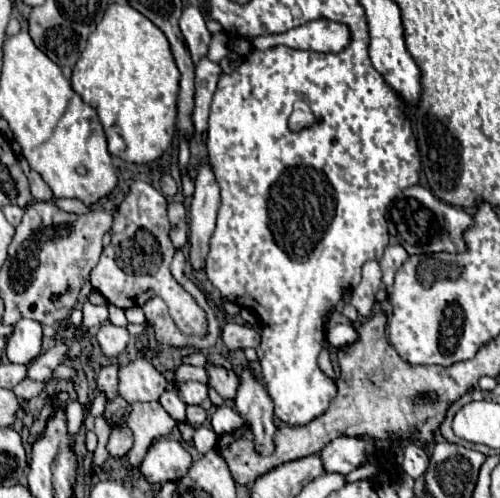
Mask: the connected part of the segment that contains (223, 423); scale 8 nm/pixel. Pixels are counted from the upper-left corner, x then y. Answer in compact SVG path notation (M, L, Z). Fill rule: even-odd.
M217 408L217 412L213 414L211 426L215 430L215 434L227 434L237 430L239 426L243 426L245 420L241 418L241 414L235 408Z

